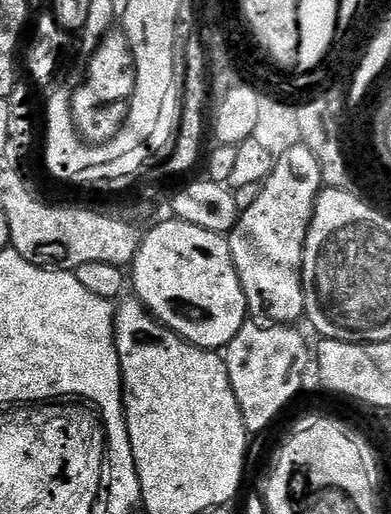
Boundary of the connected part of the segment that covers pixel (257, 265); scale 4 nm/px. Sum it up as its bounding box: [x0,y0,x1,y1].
[228,144,323,325]

